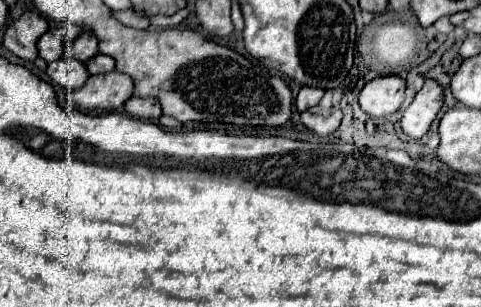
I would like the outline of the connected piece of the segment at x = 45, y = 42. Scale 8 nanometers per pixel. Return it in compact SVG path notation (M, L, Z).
M66 24L66 26L58 26L54 30L48 30L46 34L42 34L36 42L38 46L38 56L46 62L54 62L60 60L66 52L66 42L74 36L78 36L82 32L80 26L74 24Z

